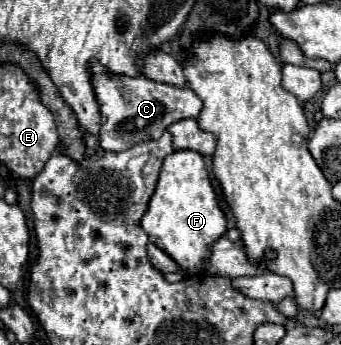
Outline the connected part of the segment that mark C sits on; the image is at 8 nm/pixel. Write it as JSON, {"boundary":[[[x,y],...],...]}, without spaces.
{"boundary":[[[91,63],[93,73],[93,89],[97,95],[97,101],[101,105],[101,131],[99,141],[105,151],[125,151],[141,141],[159,139],[163,131],[181,119],[197,117],[203,109],[203,101],[191,91],[189,87],[171,87],[165,83],[155,83],[147,79],[145,75],[139,77],[121,77],[121,75],[109,75],[103,65]]]}

